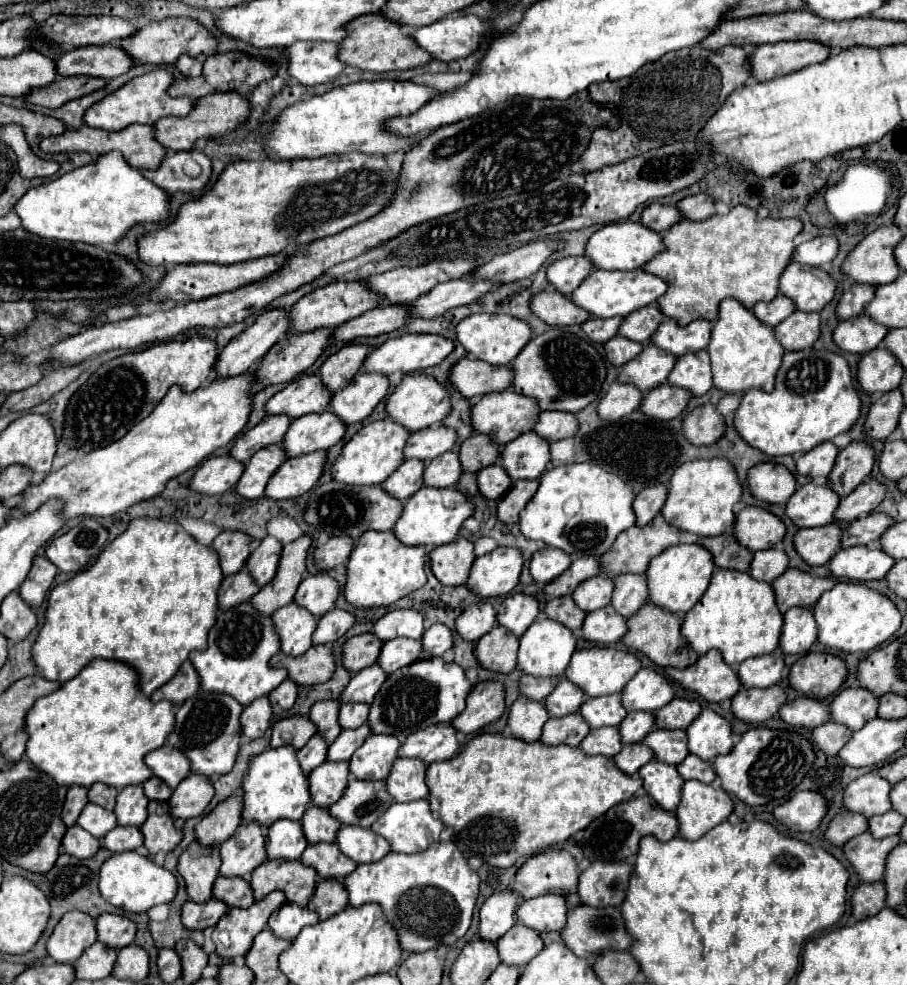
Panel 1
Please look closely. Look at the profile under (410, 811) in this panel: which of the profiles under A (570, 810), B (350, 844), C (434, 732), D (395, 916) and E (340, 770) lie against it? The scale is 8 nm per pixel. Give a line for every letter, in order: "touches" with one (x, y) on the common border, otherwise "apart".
A: touches (434, 814)
B: touches (381, 836)
C: apart
D: touches (414, 852)
E: apart

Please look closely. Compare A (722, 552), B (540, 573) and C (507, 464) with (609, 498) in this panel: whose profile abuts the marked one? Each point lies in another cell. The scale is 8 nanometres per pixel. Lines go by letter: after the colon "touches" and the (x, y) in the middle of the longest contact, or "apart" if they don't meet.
A: apart
B: touches (559, 548)
C: touches (543, 471)

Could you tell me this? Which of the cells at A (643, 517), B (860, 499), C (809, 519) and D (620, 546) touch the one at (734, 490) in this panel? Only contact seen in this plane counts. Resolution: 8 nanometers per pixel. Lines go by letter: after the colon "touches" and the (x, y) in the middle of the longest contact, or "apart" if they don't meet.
A: touches (665, 499)
B: apart
C: apart
D: touches (669, 523)

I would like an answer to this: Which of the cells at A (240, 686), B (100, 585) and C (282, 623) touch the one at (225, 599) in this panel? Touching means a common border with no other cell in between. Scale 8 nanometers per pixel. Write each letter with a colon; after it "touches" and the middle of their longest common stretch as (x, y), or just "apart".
A: touches (234, 606)
B: touches (216, 594)
C: apart

